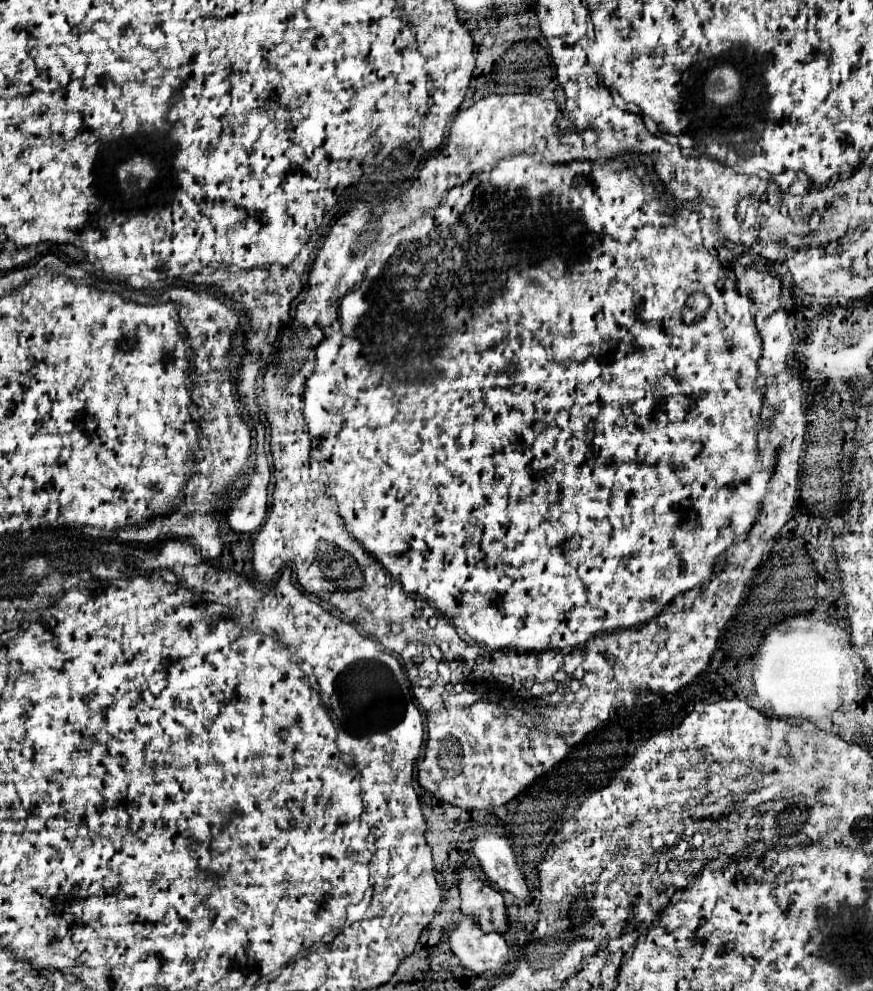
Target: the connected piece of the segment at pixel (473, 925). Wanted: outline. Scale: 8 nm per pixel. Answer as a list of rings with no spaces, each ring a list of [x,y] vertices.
[[[465,916],[449,936],[449,946],[461,964],[477,974],[501,972],[509,958],[505,938],[499,932],[483,932],[475,916]]]

